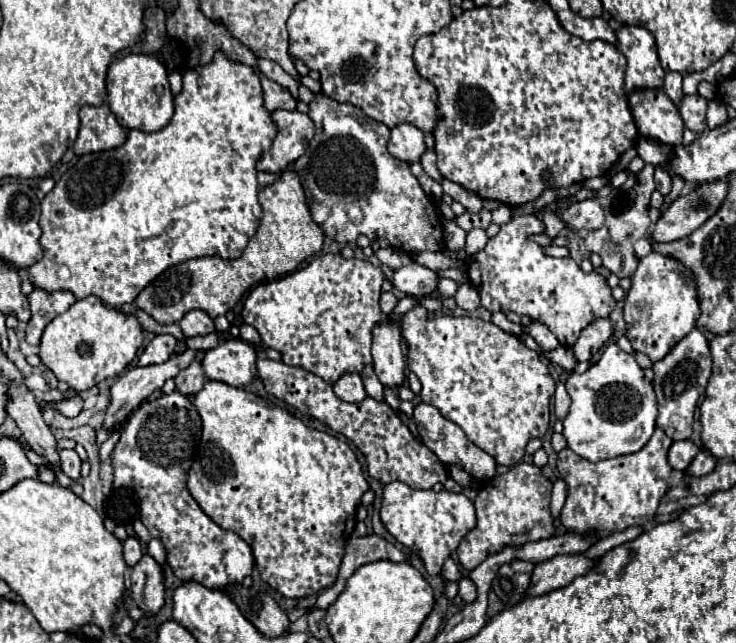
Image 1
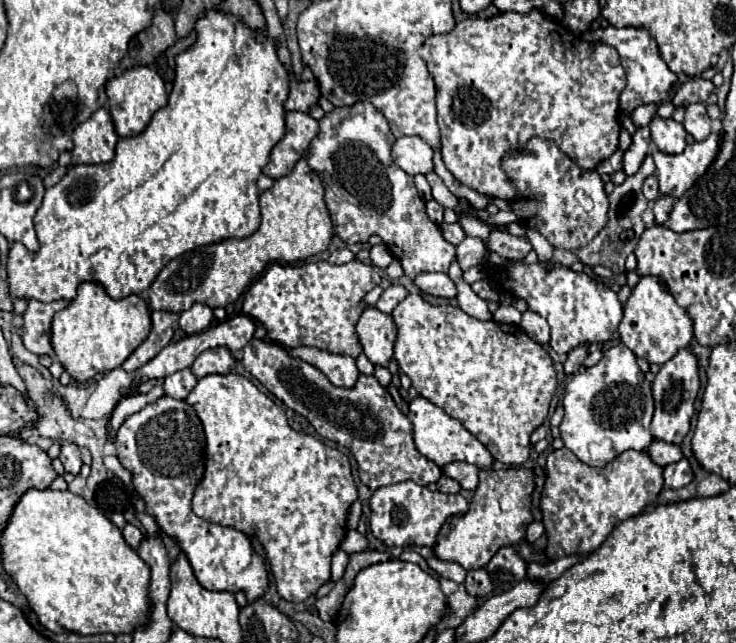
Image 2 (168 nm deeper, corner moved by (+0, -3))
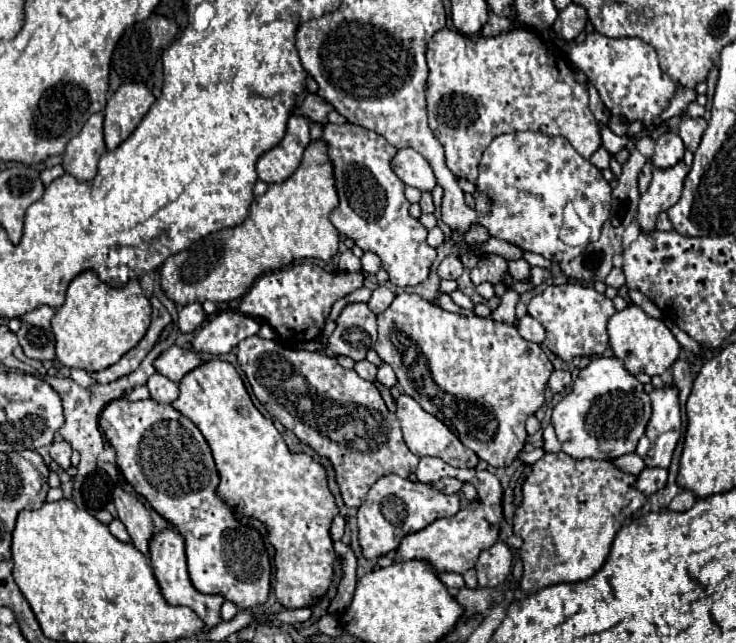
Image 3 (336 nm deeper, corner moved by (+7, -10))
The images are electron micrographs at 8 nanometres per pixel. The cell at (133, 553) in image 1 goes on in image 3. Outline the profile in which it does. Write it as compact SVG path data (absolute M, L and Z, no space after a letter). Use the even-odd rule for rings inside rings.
M113 519L113 521L111 521L109 531L111 531L119 541L123 541L123 543L127 543L127 541L129 541L129 533L127 533L125 525L123 525L119 519Z

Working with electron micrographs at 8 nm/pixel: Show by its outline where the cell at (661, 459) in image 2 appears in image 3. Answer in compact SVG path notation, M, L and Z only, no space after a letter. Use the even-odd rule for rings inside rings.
M629 453L629 455L623 455L621 459L615 459L613 461L621 471L625 471L625 473L633 473L633 475L639 475L647 465L645 465L645 461L637 455L637 453Z

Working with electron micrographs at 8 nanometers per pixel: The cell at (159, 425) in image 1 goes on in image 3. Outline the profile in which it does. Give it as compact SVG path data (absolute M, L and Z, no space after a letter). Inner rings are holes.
M117 399L105 407L99 421L109 445L117 453L117 467L121 469L125 481L141 493L149 505L167 519L185 539L187 551L187 567L191 583L201 593L223 595L227 601L235 603L239 609L255 609L267 601L271 587L271 565L269 555L265 551L263 539L255 529L241 527L235 513L215 495L215 485L219 483L219 475L211 457L211 449L203 439L201 431L173 405L157 403L153 399L129 403L127 399Z

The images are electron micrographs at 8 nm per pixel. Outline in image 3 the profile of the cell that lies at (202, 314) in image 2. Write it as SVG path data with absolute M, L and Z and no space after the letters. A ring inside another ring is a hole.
M191 303L191 305L185 305L179 313L179 329L181 333L193 333L195 329L199 329L203 325L203 321L207 319L201 303Z

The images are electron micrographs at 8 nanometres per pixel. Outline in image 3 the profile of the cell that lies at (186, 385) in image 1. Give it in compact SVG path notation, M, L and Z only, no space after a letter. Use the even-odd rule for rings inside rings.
M161 373L151 375L147 381L147 387L151 391L151 399L155 399L159 403L173 403L179 395L179 385Z

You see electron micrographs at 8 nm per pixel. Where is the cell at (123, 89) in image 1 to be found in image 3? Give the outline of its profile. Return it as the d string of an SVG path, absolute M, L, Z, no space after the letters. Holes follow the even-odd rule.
M123 83L111 95L103 111L107 149L121 145L135 131L153 103L155 97L143 83Z

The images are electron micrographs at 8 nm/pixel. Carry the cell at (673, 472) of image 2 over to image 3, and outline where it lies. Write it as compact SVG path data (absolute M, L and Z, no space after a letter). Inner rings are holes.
M647 467L645 471L639 473L637 481L635 481L635 487L643 493L643 495L653 495L657 493L659 489L663 489L667 485L667 469L661 469L661 467Z

